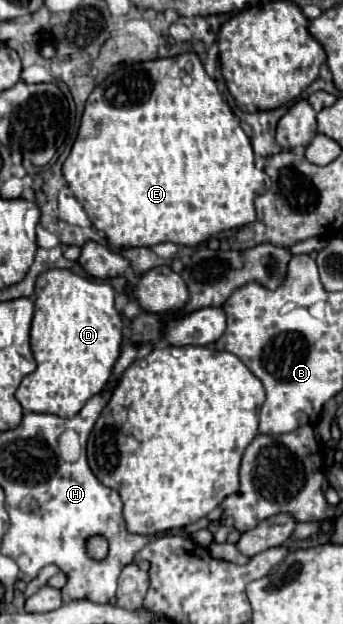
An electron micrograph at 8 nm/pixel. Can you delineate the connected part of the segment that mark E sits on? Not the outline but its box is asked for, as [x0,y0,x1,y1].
[63,53,270,249]

